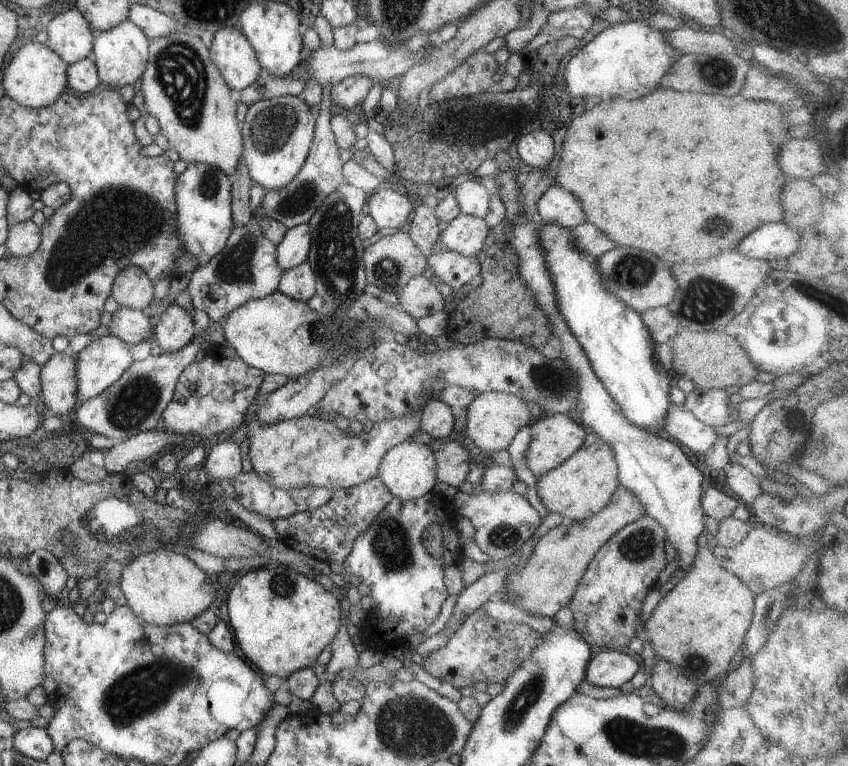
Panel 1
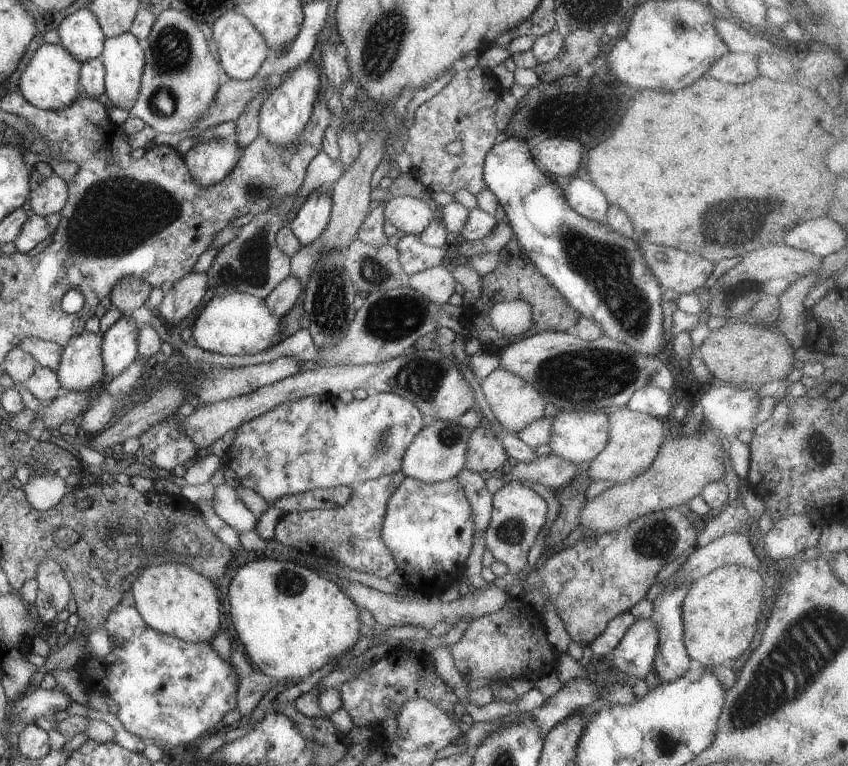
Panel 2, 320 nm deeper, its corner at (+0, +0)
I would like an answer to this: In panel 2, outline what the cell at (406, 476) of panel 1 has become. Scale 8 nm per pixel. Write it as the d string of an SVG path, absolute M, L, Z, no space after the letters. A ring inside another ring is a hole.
M433 419L415 436L404 453L401 471L406 477L420 479L425 483L435 483L456 477L465 468L468 439L471 430L458 421Z

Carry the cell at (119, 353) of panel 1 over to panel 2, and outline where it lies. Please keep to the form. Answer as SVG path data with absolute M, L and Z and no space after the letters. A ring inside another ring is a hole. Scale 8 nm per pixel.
M122 315L103 333L101 355L105 382L122 374L139 357L139 330L140 324Z

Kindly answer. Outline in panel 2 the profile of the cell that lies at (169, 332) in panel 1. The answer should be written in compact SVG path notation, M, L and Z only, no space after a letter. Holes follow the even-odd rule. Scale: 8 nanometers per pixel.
M192 270L166 292L155 313L172 329L174 324L186 319L194 308L200 306L208 287L207 274Z

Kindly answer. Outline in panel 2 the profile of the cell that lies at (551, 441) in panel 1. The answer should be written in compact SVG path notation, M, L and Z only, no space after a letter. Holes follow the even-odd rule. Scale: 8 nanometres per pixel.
M558 411L553 418L551 440L552 454L573 462L591 462L604 450L609 441L609 416L607 411Z

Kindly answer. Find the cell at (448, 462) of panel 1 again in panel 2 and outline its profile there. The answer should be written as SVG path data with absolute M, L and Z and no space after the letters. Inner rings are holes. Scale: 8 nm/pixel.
M480 425L475 428L468 439L465 468L475 473L488 470L499 474L508 460L509 454L503 442L494 431Z

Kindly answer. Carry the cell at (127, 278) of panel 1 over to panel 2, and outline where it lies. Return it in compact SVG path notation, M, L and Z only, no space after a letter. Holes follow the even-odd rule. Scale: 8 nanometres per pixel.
M136 276L124 277L111 290L112 307L118 308L123 315L130 317L134 310L146 304L152 289L150 283L141 278Z

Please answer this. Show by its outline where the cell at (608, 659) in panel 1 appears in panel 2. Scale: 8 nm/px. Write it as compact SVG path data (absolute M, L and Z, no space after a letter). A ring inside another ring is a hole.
M636 619L611 652L613 666L629 677L646 677L648 672L654 672L658 643L659 634L654 620Z

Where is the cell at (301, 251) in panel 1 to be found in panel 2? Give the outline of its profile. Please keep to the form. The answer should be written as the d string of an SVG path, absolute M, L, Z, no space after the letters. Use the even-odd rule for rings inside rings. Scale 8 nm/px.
M314 189L296 217L288 224L302 245L313 243L328 226L333 202L330 193L322 189Z

